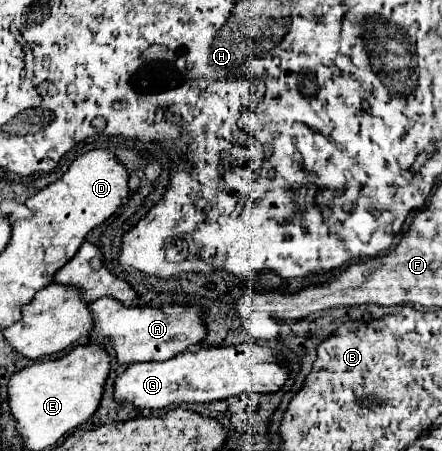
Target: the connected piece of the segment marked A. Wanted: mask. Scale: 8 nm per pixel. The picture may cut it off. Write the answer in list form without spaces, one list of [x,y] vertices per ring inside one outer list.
[[[103,297],[89,303],[93,315],[93,331],[97,337],[105,337],[113,343],[119,363],[137,363],[137,361],[165,361],[171,359],[189,347],[197,345],[205,337],[205,327],[201,321],[199,307],[181,307],[171,305],[163,309],[151,307],[123,307],[117,299]]]

